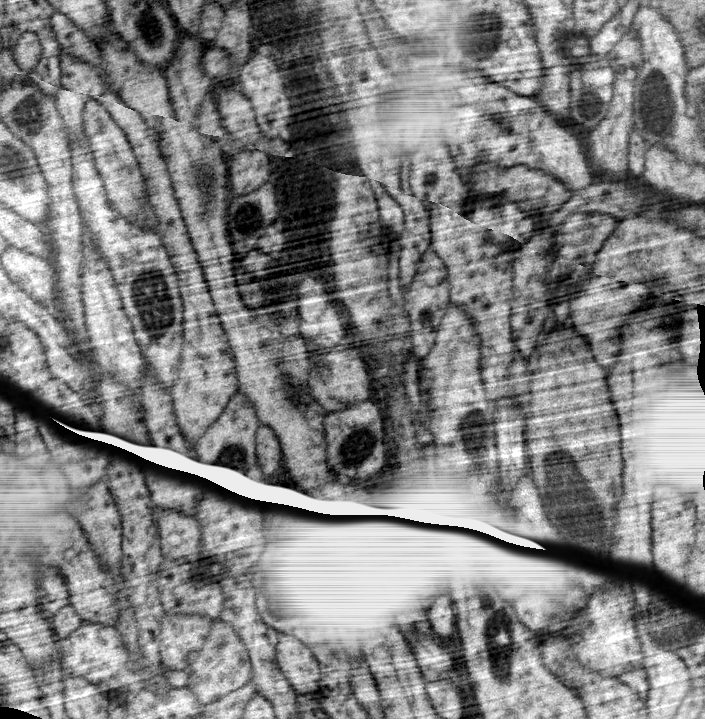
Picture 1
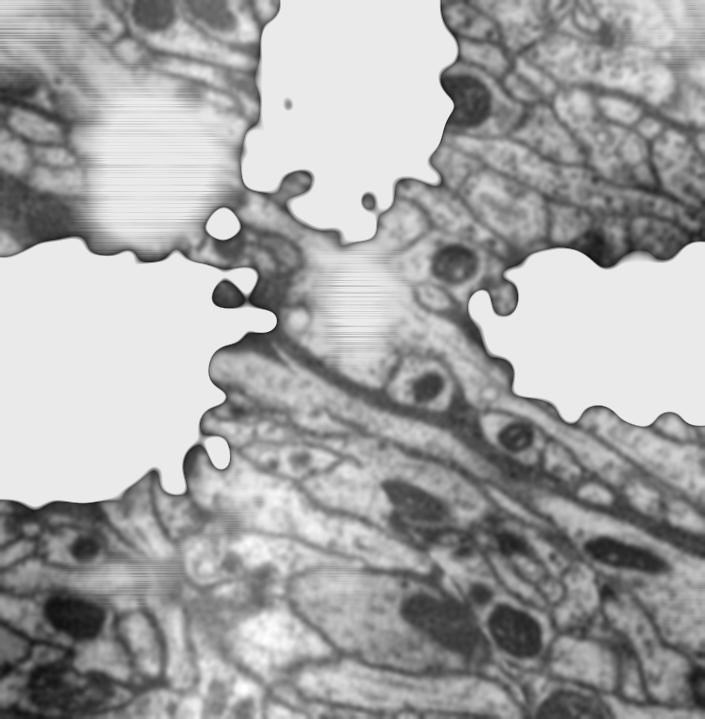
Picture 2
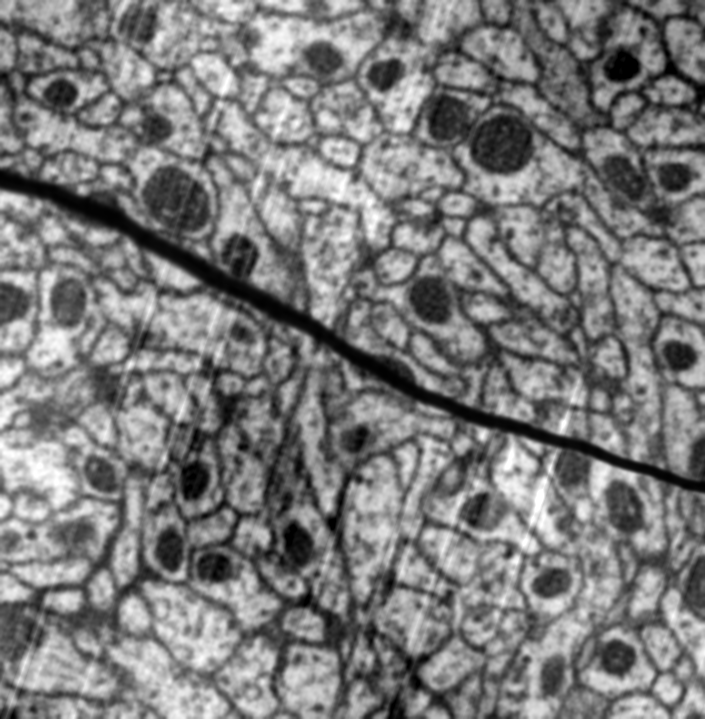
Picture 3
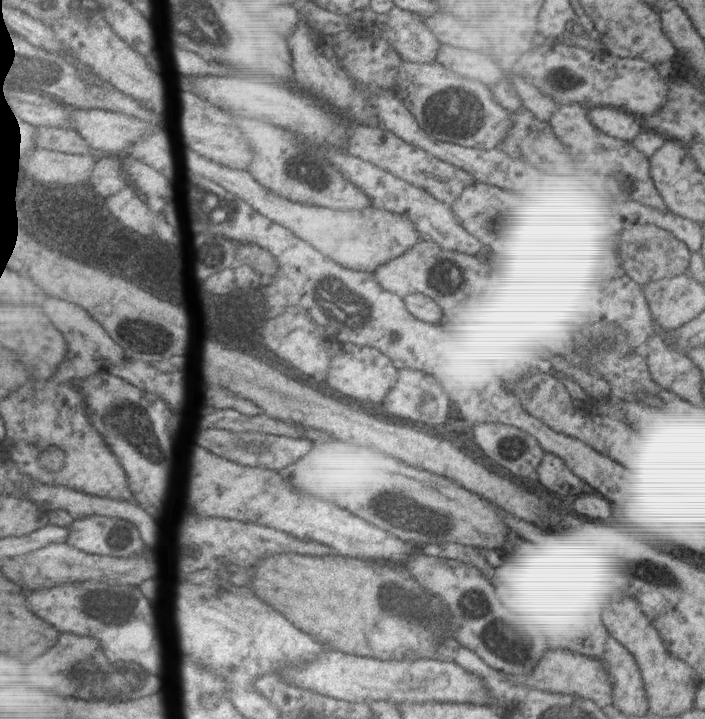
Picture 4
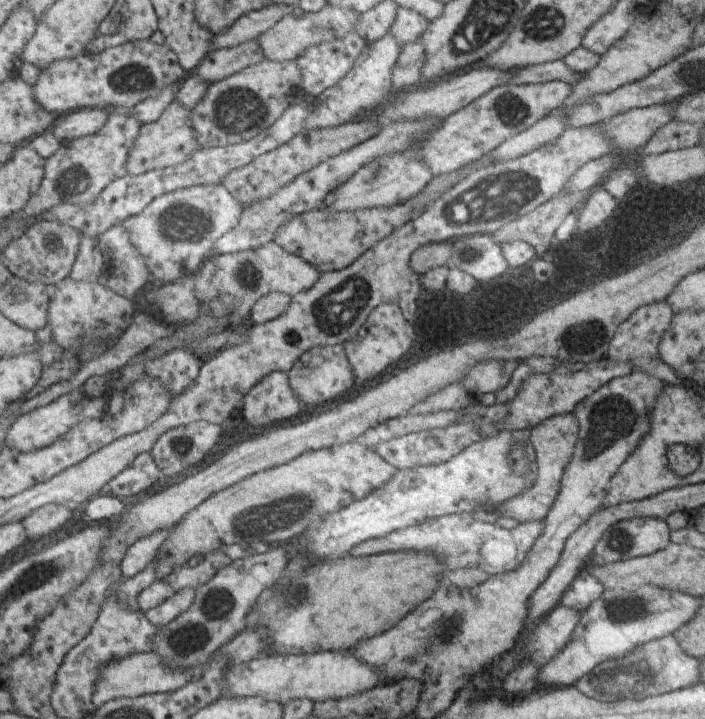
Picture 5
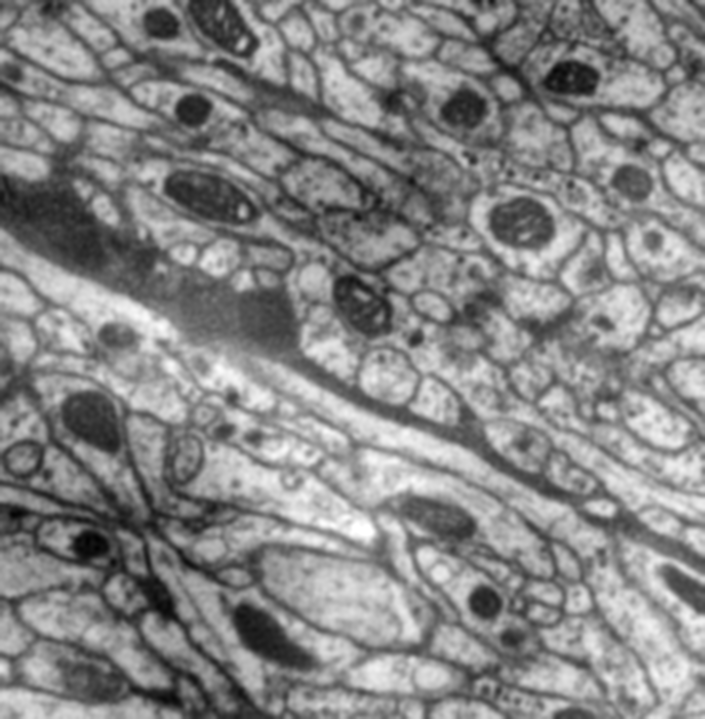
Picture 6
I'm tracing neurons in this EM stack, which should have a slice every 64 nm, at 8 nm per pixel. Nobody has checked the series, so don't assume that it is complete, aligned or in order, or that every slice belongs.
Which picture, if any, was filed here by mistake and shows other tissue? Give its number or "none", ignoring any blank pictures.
3

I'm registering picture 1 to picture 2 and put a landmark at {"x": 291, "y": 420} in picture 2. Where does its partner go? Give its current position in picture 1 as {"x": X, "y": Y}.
{"x": 391, "y": 296}

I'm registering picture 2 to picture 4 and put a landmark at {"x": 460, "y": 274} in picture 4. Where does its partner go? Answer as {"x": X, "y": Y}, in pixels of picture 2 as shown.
{"x": 465, "y": 262}

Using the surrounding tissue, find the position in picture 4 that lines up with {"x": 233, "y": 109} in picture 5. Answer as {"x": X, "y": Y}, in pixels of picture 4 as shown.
{"x": 459, "y": 109}

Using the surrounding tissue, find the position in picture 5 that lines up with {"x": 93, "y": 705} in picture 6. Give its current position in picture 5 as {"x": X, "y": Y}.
{"x": 611, "y": 705}

